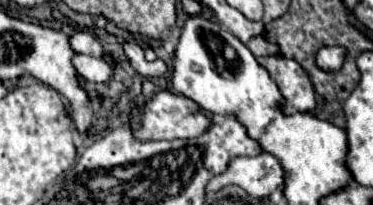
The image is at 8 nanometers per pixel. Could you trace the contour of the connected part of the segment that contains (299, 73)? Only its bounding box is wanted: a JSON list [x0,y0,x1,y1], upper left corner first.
[261,55,315,113]

